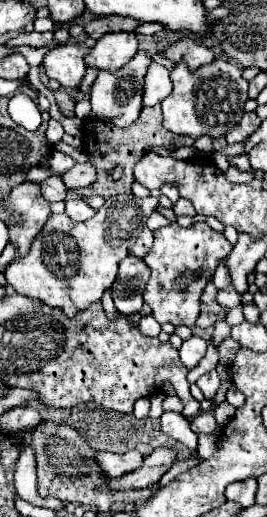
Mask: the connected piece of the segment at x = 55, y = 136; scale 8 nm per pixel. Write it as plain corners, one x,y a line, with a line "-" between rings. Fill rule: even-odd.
50,120
48,128
46,128
46,140
48,140
52,146
56,146
56,144
62,140
62,136
64,136
64,128
62,128
56,120

